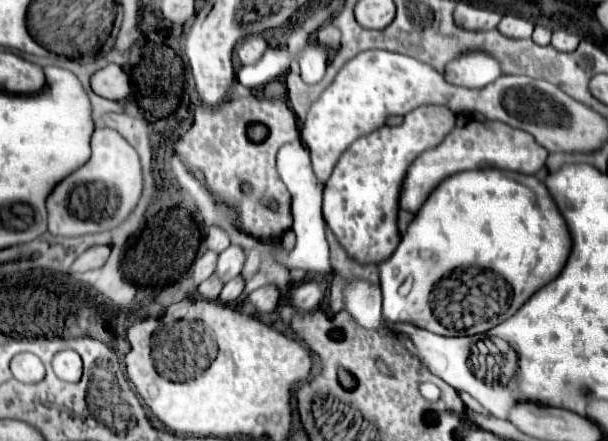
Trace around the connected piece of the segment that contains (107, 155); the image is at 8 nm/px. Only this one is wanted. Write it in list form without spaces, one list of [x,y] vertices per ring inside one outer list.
[[[109,127],[95,129],[91,149],[91,159],[67,179],[63,179],[47,199],[51,235],[79,237],[115,229],[139,203],[143,193],[143,173],[137,151]]]

